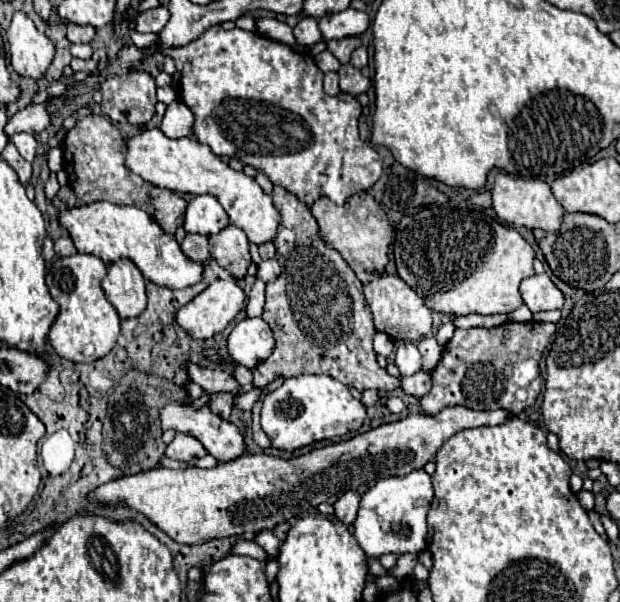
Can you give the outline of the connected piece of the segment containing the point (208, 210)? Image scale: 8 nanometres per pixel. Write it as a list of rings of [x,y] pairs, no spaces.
[[[195,196],[185,212],[185,232],[213,236],[229,226],[229,216],[215,196]]]

